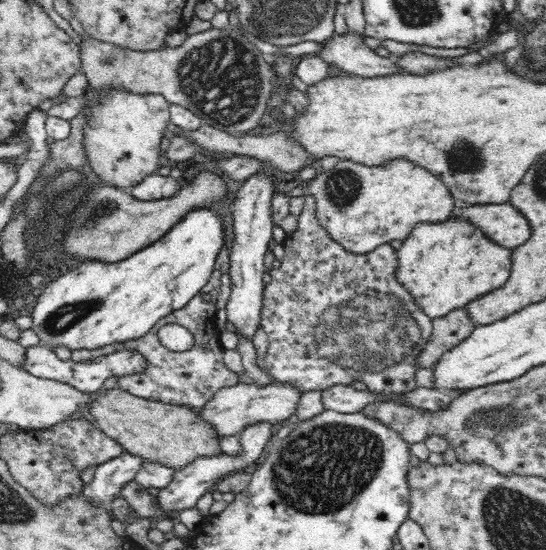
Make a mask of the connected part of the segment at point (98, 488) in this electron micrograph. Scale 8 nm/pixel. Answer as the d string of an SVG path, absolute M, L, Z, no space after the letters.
M124 452L115 459L108 460L95 467L91 482L84 484L82 492L85 501L93 507L109 509L109 504L122 497L122 488L134 480L143 460Z

